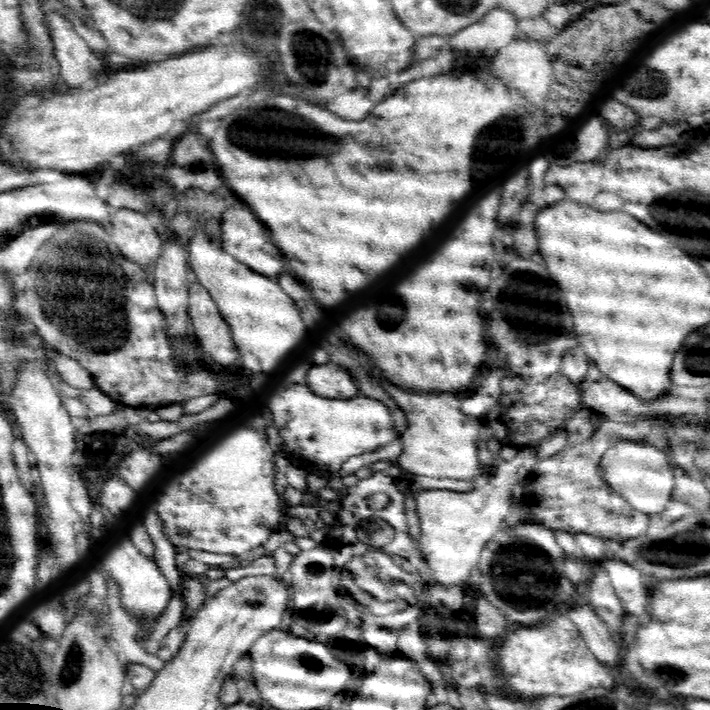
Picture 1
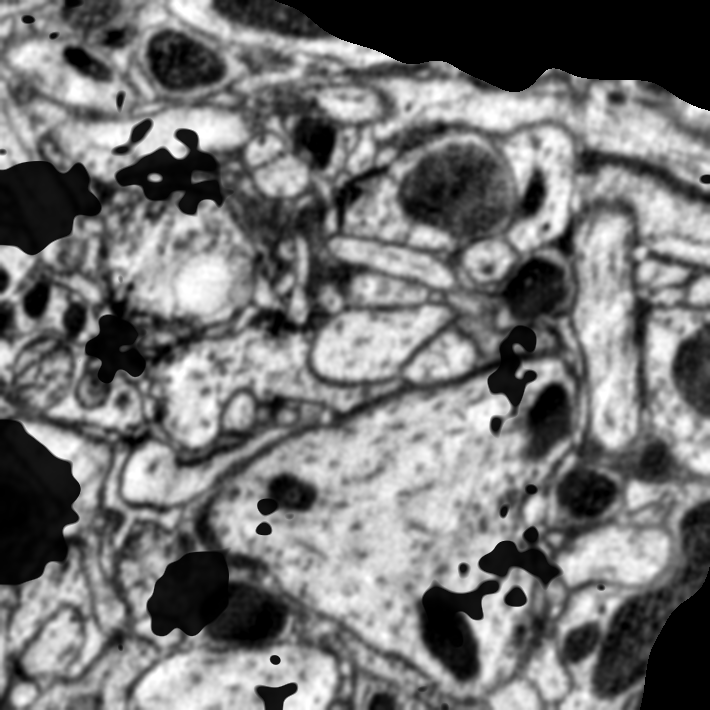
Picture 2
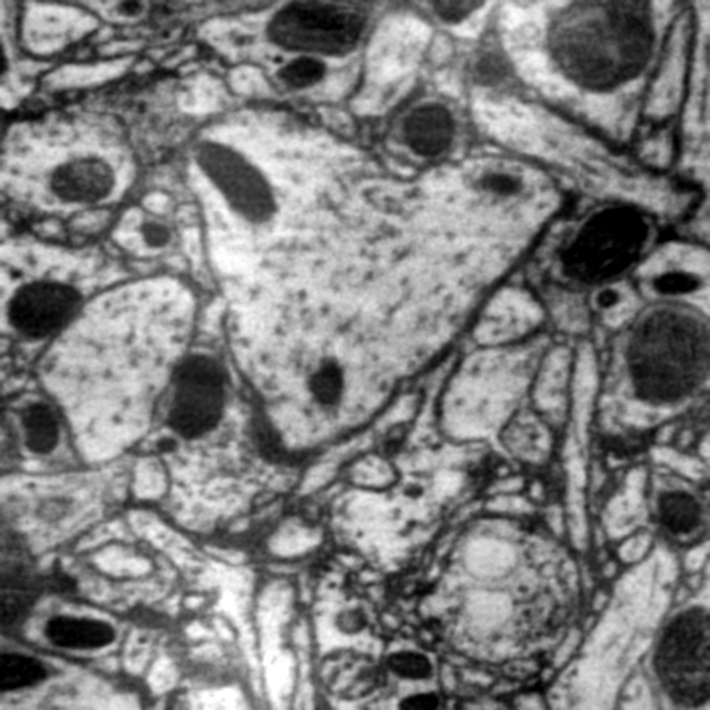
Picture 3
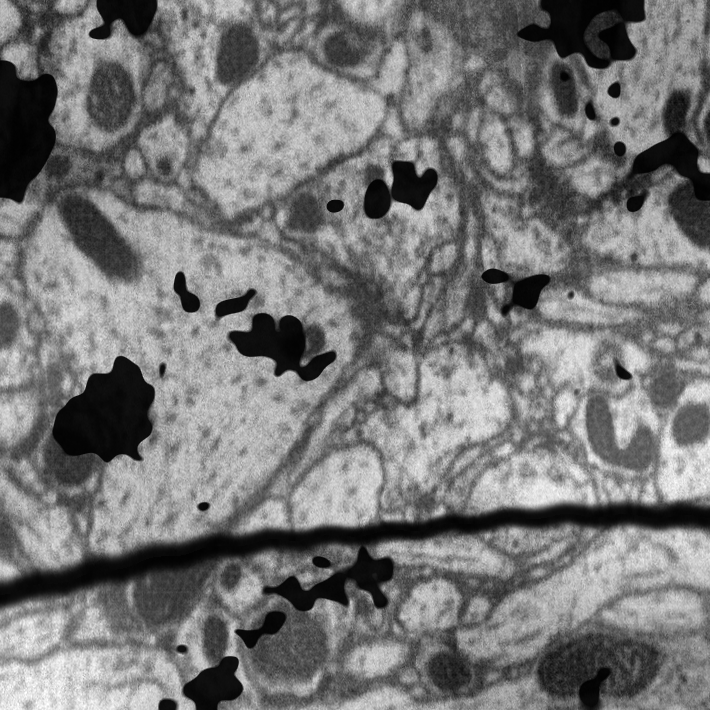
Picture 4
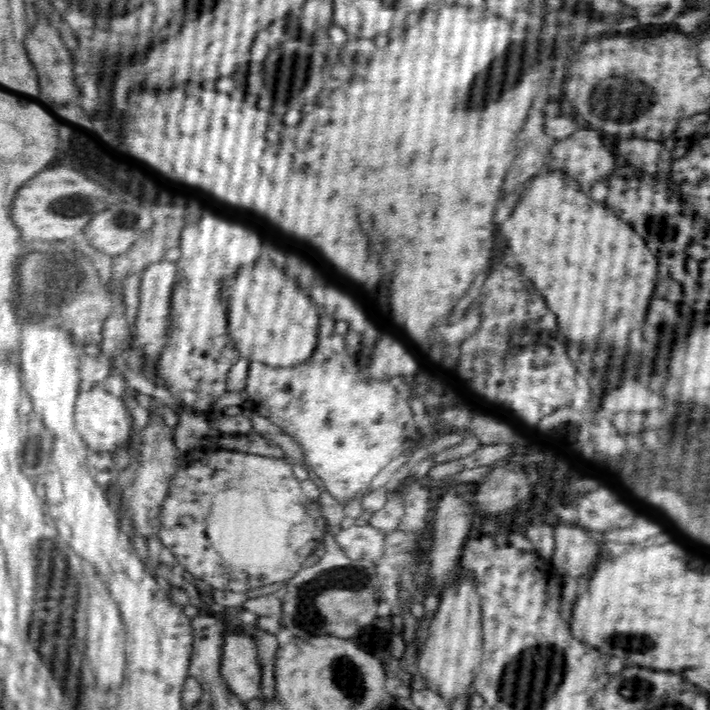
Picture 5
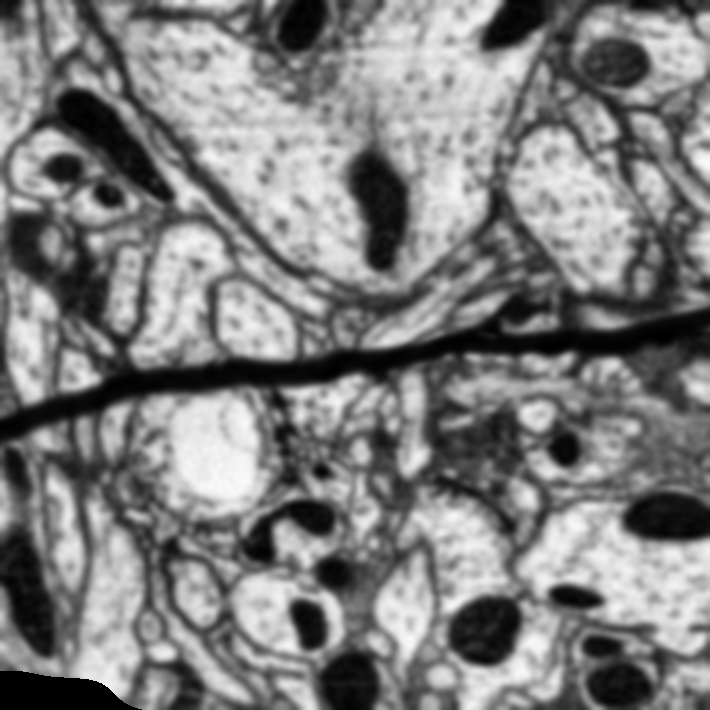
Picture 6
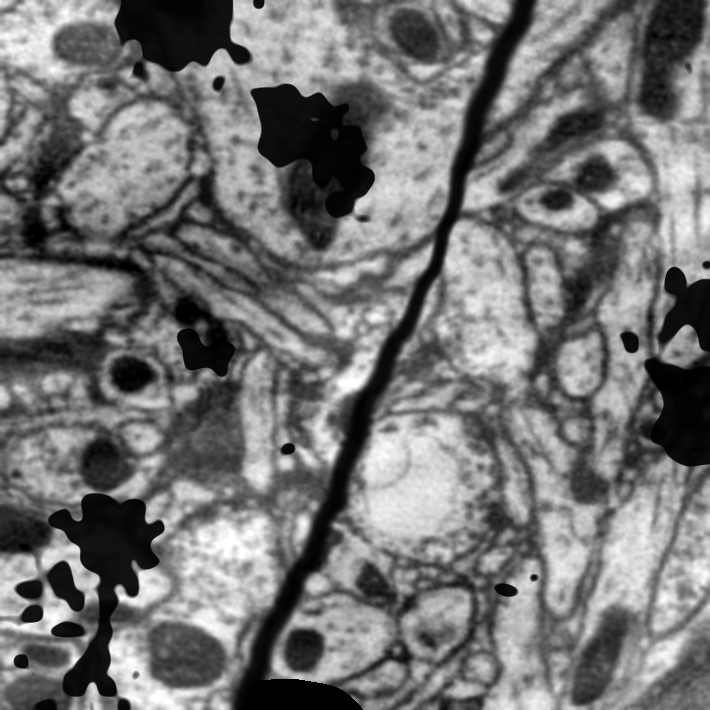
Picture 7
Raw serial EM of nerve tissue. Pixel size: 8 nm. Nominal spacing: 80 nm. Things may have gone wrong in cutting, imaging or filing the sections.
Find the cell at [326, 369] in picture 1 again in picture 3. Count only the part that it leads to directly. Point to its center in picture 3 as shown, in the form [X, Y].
[370, 470]

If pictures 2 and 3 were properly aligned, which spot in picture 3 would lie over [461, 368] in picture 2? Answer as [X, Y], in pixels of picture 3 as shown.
[507, 286]

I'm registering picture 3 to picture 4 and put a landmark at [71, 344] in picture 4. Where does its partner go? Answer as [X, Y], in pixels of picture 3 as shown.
[322, 138]

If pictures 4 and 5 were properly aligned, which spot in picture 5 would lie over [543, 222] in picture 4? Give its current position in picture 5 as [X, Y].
[530, 506]

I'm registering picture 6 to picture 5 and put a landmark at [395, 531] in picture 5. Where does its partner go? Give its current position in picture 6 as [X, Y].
[356, 472]

